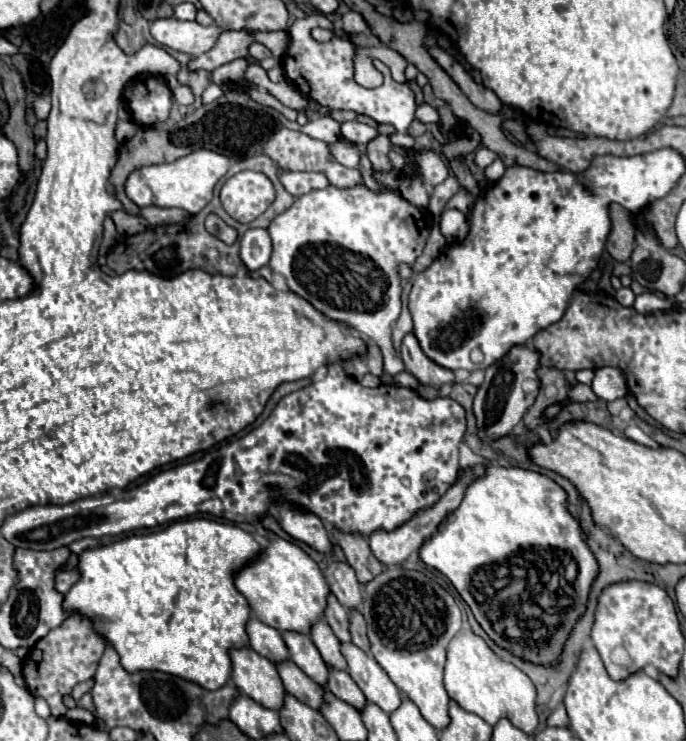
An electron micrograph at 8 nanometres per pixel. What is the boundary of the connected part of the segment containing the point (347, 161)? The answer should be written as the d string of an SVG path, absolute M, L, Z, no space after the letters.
M346 138L336 140L336 142L330 144L328 148L330 148L330 156L332 156L336 162L348 166L348 168L358 168L362 154L366 154L366 146L364 146L364 144L350 142L350 140L346 140Z

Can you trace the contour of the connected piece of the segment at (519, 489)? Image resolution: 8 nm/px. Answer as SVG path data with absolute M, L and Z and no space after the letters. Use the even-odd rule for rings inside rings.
M492 464L486 468L484 478L478 478L468 486L460 508L438 526L438 532L428 542L422 544L420 558L452 582L496 646L526 662L548 668L560 664L562 650L574 626L586 612L590 590L598 576L598 562L586 542L582 524L568 512L566 492L544 474ZM508 558L514 564L512 576L504 576L504 562Z

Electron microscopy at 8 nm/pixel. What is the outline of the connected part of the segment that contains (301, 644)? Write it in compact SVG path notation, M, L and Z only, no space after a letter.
M282 632L282 638L290 650L290 660L304 670L316 684L326 686L328 684L328 666L322 660L318 648L314 648L314 642L308 634L296 634L296 632Z

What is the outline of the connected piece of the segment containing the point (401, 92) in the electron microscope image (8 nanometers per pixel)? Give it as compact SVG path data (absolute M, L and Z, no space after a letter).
M314 14L314 16L306 16L302 20L296 20L290 28L288 28L288 36L290 36L290 44L288 50L282 58L282 68L286 72L288 82L298 88L304 96L308 96L310 100L320 104L318 114L320 116L330 116L330 110L354 110L358 114L376 118L378 124L388 122L396 128L396 132L392 134L392 144L396 146L404 146L404 148L414 148L416 140L408 134L408 128L414 120L414 110L416 110L416 102L414 102L414 92L392 80L388 66L384 66L380 60L372 60L374 68L382 72L384 76L384 84L368 90L362 88L356 80L354 80L354 52L356 46L350 40L344 38L332 38L326 44L320 44L316 40L312 40L310 30L312 28L334 28L334 24L322 16L322 14Z

